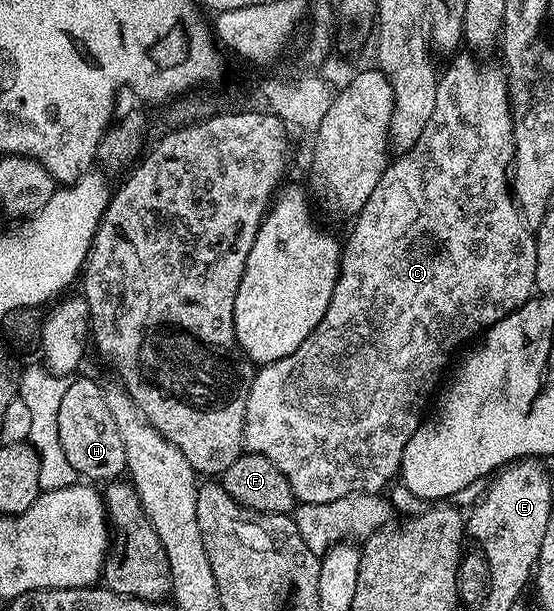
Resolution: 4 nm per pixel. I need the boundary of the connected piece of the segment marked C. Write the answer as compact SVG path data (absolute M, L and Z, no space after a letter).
M456 57L452 58L454 61L450 63L449 70L446 73L444 70L438 76L435 111L431 111L431 119L427 119L427 127L423 127L419 143L390 160L379 183L375 183L375 191L371 191L371 199L367 199L367 203L352 222L354 225L349 238L344 238L341 270L337 276L335 291L331 295L331 303L327 307L327 315L323 315L319 327L315 327L315 331L311 331L311 335L307 335L303 343L299 343L295 352L275 363L260 366L251 383L243 423L244 448L250 453L271 459L271 463L275 463L275 467L279 467L279 471L287 475L287 483L291 483L293 496L302 505L331 503L352 493L376 493L384 490L398 476L403 447L407 447L407 439L411 439L411 435L415 435L415 431L421 426L422 414L426 412L425 404L428 403L429 396L449 361L449 352L459 348L473 336L476 338L484 334L485 330L502 321L508 313L516 313L520 305L534 296L537 283L537 238L534 230L530 229L521 217L521 210L517 208L511 192L513 117L509 114L509 92L505 86L505 74L500 68L480 69L469 57Z

